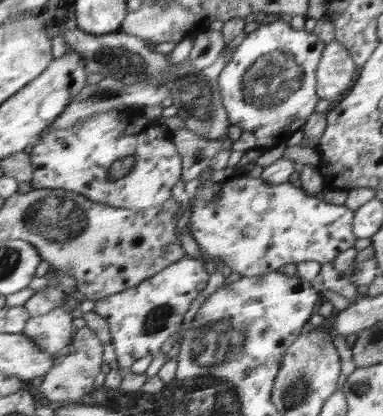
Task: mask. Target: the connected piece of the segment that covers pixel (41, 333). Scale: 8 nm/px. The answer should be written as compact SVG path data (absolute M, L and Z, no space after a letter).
M59 307L49 314L34 316L24 330L41 349L55 355L63 354L75 337L75 316Z

